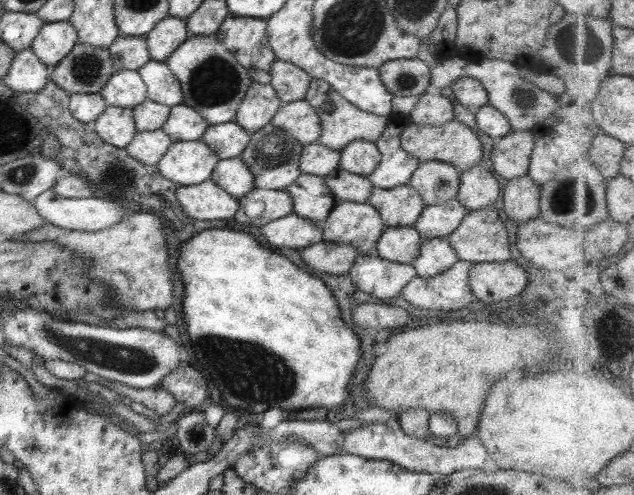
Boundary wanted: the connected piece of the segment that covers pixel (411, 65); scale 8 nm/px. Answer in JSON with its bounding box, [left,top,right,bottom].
[378,57,430,96]

